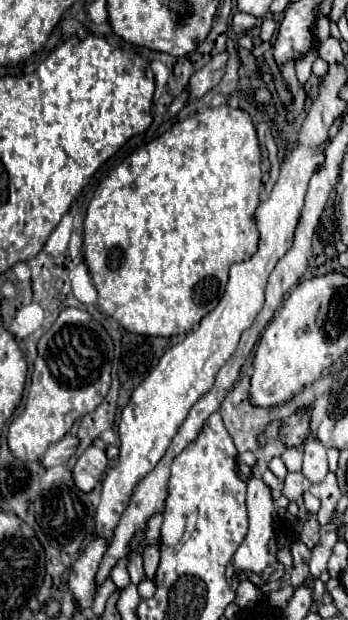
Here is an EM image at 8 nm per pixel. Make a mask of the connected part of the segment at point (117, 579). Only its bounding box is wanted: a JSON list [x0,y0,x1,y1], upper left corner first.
[111,556,129,590]

